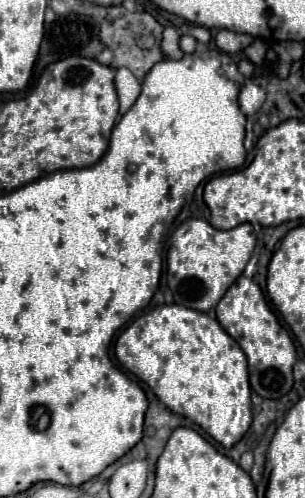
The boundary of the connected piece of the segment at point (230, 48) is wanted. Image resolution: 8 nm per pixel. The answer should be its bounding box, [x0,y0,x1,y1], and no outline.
[216,30,254,54]

